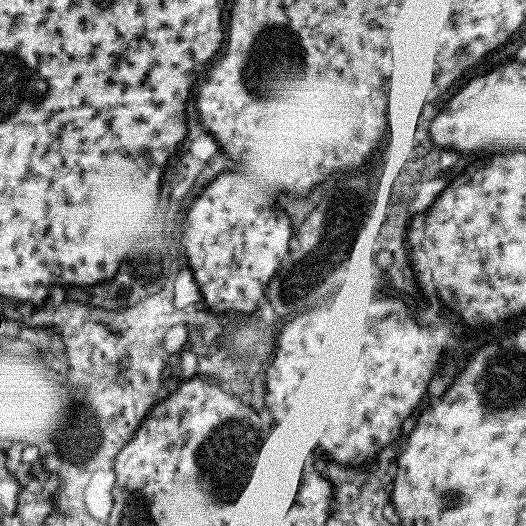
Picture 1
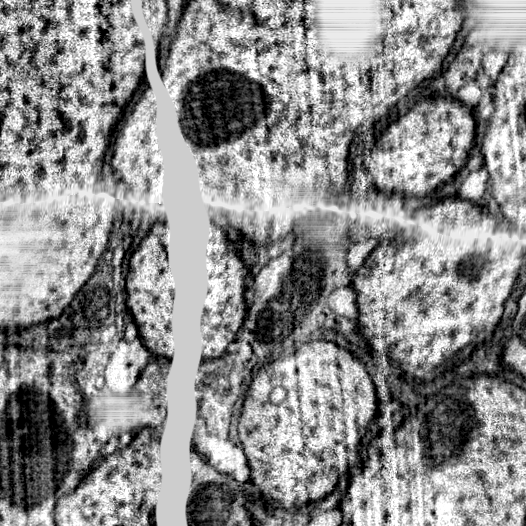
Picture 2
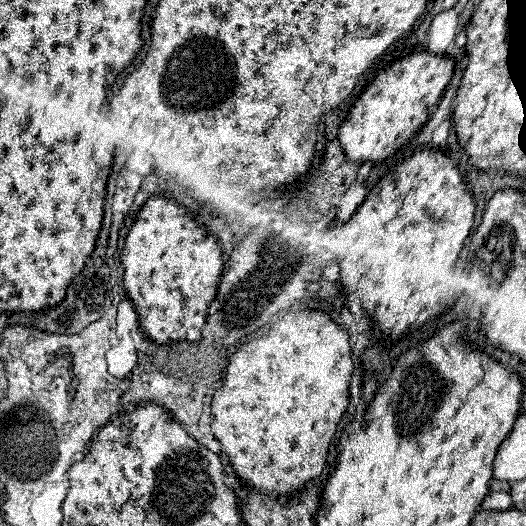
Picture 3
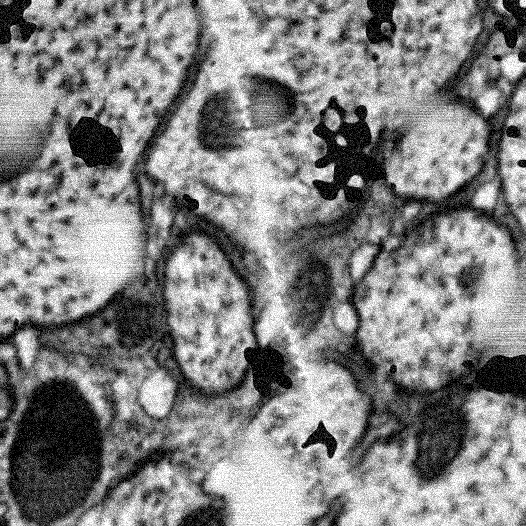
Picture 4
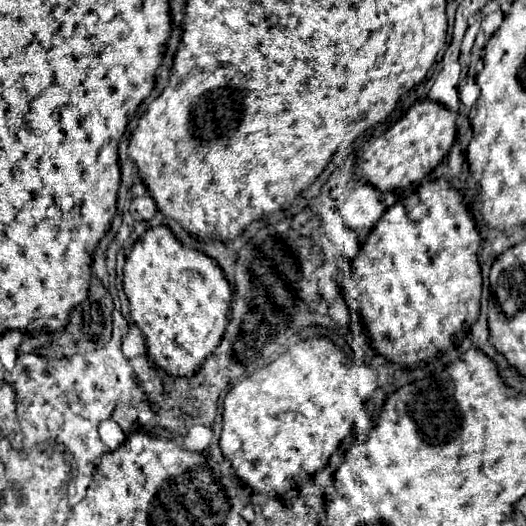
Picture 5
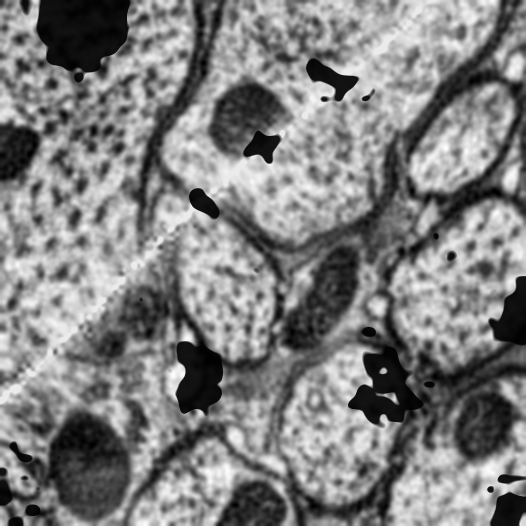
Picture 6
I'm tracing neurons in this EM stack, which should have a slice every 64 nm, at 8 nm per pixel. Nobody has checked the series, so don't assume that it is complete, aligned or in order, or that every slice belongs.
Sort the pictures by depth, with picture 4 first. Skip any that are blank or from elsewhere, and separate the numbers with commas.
4, 2, 6, 3, 1, 5

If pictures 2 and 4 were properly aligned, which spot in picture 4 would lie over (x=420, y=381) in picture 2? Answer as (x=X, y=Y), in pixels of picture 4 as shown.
(x=421, y=389)

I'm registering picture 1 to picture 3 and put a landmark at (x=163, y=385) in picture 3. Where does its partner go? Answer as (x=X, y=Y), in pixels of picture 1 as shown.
(x=217, y=362)

